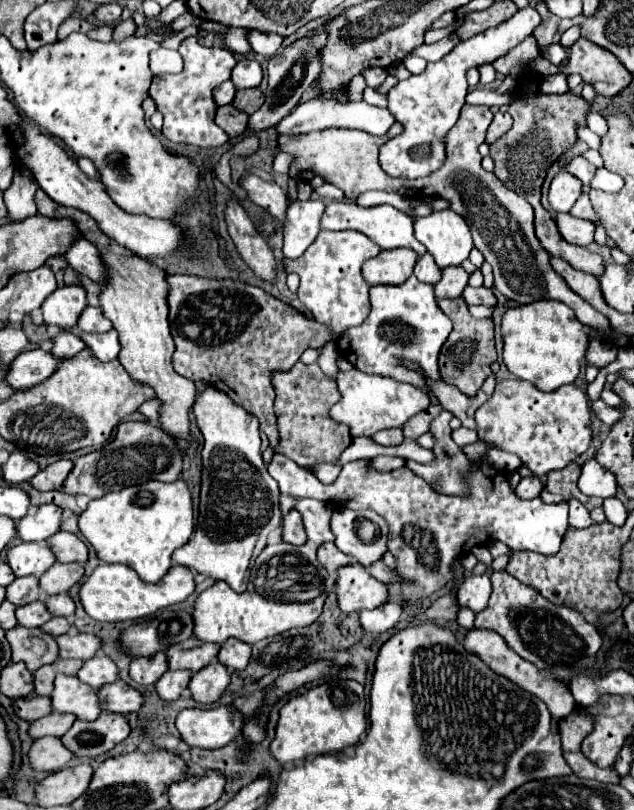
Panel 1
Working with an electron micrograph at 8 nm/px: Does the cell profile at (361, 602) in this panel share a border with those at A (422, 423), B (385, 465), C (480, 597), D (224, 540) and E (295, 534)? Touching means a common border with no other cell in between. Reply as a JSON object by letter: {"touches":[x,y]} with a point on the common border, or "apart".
{"A":"apart","B":"apart","C":"apart","D":"apart","E":"apart"}

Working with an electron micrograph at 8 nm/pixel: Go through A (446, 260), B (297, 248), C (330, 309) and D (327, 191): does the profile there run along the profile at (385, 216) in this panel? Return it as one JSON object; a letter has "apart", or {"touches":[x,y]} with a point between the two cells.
{"A":{"touches":[417,237]},"B":{"touches":[321,215]},"C":{"touches":[356,231]},"D":{"touches":[335,200]}}

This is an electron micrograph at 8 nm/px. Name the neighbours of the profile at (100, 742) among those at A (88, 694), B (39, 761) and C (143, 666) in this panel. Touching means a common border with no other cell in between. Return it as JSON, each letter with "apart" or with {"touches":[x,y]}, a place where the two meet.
{"A":{"touches":[89,720]},"B":{"touches":[67,748]},"C":"apart"}

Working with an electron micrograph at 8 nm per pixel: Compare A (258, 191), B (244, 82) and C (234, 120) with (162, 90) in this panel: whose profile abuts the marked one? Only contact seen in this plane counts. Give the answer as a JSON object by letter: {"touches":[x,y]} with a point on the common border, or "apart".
{"A":"apart","B":{"touches":[233,67]},"C":{"touches":[219,125]}}

